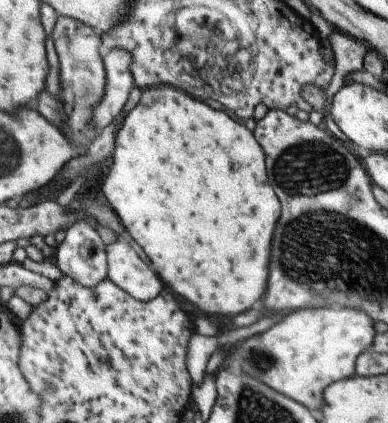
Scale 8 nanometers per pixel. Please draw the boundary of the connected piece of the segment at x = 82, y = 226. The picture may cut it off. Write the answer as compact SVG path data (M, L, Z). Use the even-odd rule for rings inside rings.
M80 220L73 223L67 233L65 239L56 247L55 267L71 276L71 279L77 279L83 287L95 287L97 283L101 283L107 277L107 245L103 242L97 230L93 229L87 221Z

